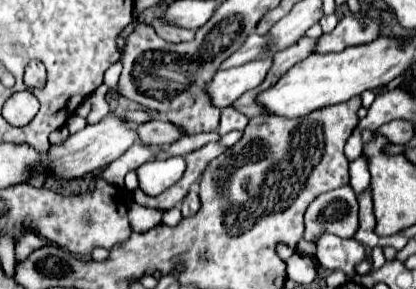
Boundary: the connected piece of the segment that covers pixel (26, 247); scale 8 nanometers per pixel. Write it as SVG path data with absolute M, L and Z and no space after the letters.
M25 234L25 236L21 236L21 240L17 240L17 246L21 246L21 260L23 260L23 256L27 256L29 252L33 252L33 250L37 250L37 248L41 248L45 242L43 242L43 238L39 238L37 234Z

